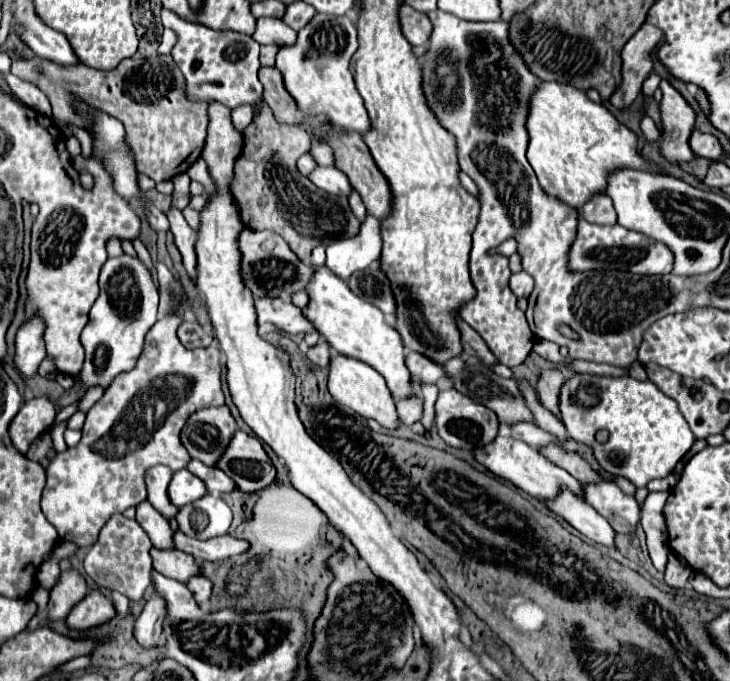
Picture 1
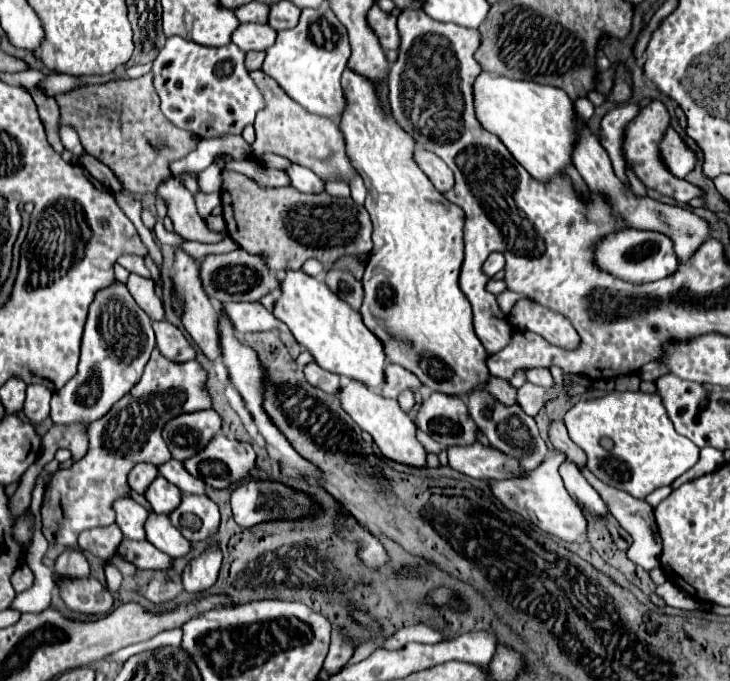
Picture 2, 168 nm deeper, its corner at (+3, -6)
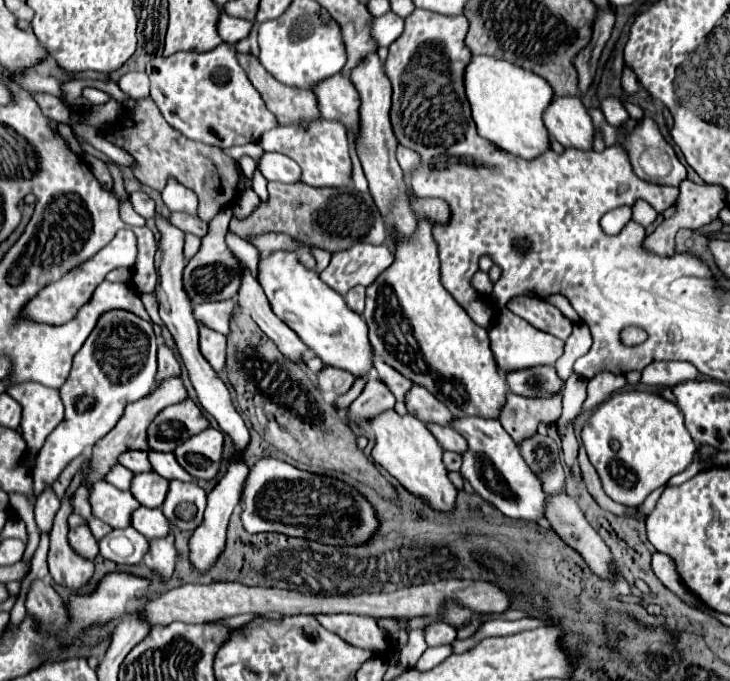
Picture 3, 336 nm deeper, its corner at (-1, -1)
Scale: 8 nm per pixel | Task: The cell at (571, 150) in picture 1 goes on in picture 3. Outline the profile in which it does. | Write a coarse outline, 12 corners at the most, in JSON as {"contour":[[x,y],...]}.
{"contour":[[472,55],[464,89],[480,137],[524,159],[550,149],[548,81]]}

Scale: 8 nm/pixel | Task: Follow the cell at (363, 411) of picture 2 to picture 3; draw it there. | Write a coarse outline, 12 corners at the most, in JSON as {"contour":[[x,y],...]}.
{"contour":[[394,409],[372,459],[438,513],[456,509],[440,443]]}

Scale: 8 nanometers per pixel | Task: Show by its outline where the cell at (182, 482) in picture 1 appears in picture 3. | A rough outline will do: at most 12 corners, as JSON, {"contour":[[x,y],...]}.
{"contour":[[158,473],[132,477],[130,493],[144,507],[160,507],[168,481]]}

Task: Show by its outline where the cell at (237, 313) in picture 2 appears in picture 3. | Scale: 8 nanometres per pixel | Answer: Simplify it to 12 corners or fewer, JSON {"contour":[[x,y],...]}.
{"contour":[[234,301],[194,307],[196,323],[228,335]]}

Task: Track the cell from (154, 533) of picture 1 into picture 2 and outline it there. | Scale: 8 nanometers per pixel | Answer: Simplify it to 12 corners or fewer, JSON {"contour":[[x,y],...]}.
{"contour":[[136,500],[114,506],[124,538],[146,540],[148,510]]}

